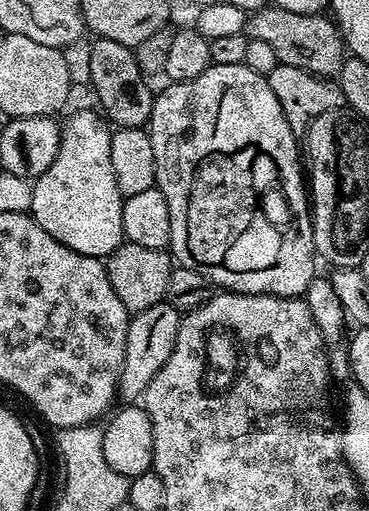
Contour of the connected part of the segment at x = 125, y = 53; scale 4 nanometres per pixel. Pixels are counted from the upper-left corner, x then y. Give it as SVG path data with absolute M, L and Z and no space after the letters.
M96 37L88 46L90 55L90 84L96 88L96 97L100 100L99 108L106 114L109 122L117 121L120 127L147 126L152 118L154 89L147 85L146 75L138 67L135 52L122 43L114 43L114 39Z

